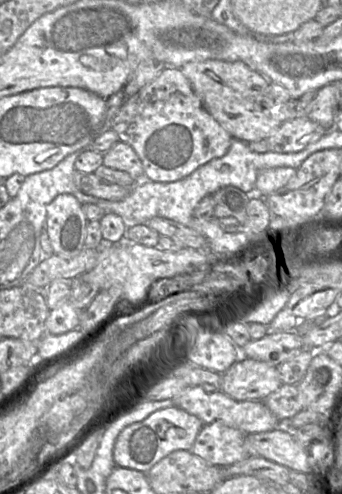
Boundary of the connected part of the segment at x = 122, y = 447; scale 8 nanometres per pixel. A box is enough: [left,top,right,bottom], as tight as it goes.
[113,406,204,473]

